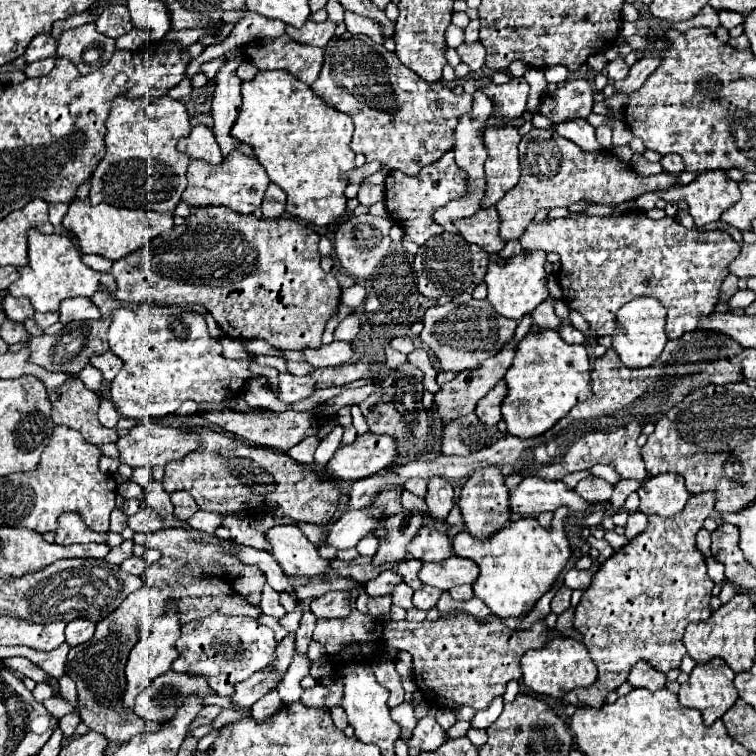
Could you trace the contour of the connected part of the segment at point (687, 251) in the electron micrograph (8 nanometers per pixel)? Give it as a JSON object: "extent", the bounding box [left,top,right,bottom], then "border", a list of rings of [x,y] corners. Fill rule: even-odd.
{"extent":[517,210,741,338],"border":[[[643,210],[625,212],[619,216],[581,216],[581,218],[555,218],[531,222],[525,234],[517,238],[523,248],[547,250],[561,256],[559,286],[563,290],[563,302],[575,308],[591,326],[591,336],[611,336],[617,328],[617,310],[637,296],[657,298],[667,311],[665,331],[669,338],[679,338],[685,332],[697,328],[701,316],[713,312],[719,302],[719,292],[725,276],[729,274],[729,262],[737,258],[741,246],[725,230],[687,230],[675,218],[665,216],[651,220]]]}

